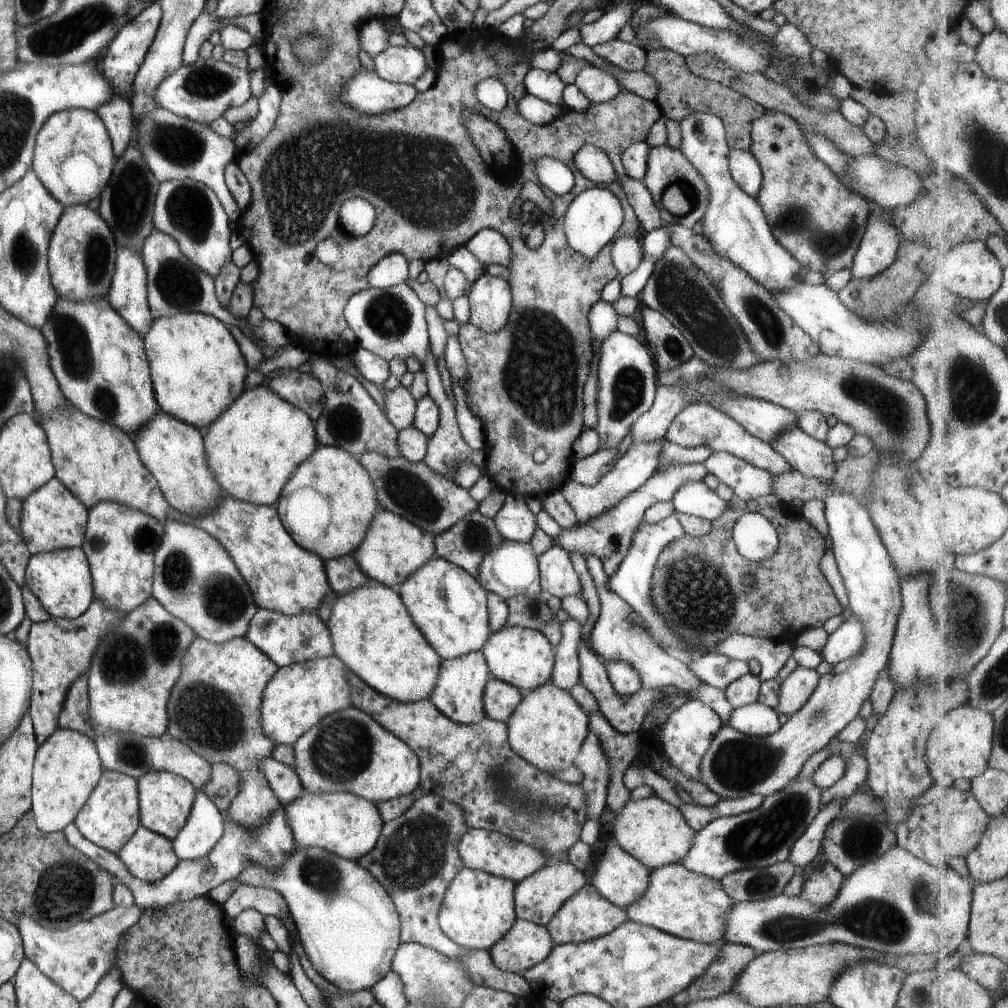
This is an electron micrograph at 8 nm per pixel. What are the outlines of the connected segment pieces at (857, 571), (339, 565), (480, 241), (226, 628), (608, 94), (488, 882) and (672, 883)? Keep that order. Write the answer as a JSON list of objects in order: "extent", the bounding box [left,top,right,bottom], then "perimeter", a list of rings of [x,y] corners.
[{"extent":[699,491,901,799],"perimeter":[[[830,491],[823,499],[825,518],[829,525],[831,550],[836,558],[838,571],[844,579],[848,594],[849,607],[863,623],[865,646],[860,655],[834,665],[832,672],[820,678],[817,688],[810,699],[781,726],[777,732],[768,737],[748,737],[724,724],[714,736],[712,743],[705,751],[699,765],[701,782],[720,799],[747,798],[751,795],[763,795],[765,798],[783,790],[792,780],[796,779],[804,763],[813,753],[824,749],[832,738],[835,738],[858,714],[862,703],[869,698],[876,678],[888,665],[889,653],[893,644],[895,627],[901,612],[899,574],[887,549],[880,539],[876,526],[872,523],[869,513],[860,501],[850,494]]]},{"extent":[324,553,368,594],"perimeter":[[[352,553],[324,561],[329,588],[337,594],[349,592],[367,584],[368,578],[358,567]]]},{"extent":[465,230,511,267],"perimeter":[[[480,230],[465,246],[485,266],[495,263],[508,267],[511,263],[511,247],[496,230]]]},{"extent":[153,520,259,643],"perimeter":[[[168,520],[156,549],[153,597],[176,618],[188,624],[199,638],[222,643],[244,637],[259,607],[228,552],[218,540],[192,526]]]},{"extent":[575,65,622,103],"perimeter":[[[594,65],[582,68],[578,72],[575,84],[591,103],[613,100],[622,91],[616,79]]]},{"extent":[438,867,517,948],"perimeter":[[[462,867],[450,882],[438,912],[442,932],[462,948],[492,948],[517,919],[514,890],[517,882],[487,872]]]},{"extent":[625,864,734,943],"perimeter":[[[669,864],[650,871],[650,884],[646,892],[625,908],[627,920],[637,922],[652,928],[657,928],[666,934],[672,934],[682,939],[691,939],[700,943],[716,943],[722,941],[725,932],[725,921],[734,904],[734,900],[723,890],[720,881],[688,871],[682,864]]]}]

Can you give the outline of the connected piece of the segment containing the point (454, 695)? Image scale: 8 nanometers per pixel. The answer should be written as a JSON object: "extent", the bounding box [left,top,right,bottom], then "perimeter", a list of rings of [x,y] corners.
{"extent":[429,650,491,724],"perimeter":[[[481,650],[456,658],[442,659],[436,688],[432,689],[429,699],[442,714],[456,724],[478,724],[487,717],[484,710],[484,689],[491,678],[490,669]]]}

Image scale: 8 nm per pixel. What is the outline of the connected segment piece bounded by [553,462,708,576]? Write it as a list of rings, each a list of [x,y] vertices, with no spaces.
[[[703,462],[686,465],[670,464],[662,471],[655,472],[640,489],[627,495],[619,504],[611,507],[607,512],[602,512],[594,520],[590,520],[588,523],[578,522],[570,529],[563,529],[557,538],[553,539],[553,543],[564,548],[568,553],[598,556],[603,562],[604,571],[612,576],[619,570],[622,560],[630,550],[634,534],[643,520],[644,512],[655,503],[670,501],[684,484],[703,481],[707,474]]]

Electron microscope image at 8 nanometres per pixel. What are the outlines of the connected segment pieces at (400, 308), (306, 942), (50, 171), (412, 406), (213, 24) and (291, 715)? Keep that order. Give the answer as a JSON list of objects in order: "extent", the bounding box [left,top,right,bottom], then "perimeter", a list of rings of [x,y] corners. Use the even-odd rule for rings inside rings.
[{"extent":[343,282,430,364],"perimeter":[[[405,282],[384,289],[363,289],[347,301],[343,314],[348,327],[356,336],[358,347],[388,362],[394,358],[406,360],[415,356],[421,364],[424,363],[430,347],[425,305]]]},{"extent":[238,846,401,993],"perimeter":[[[295,846],[280,872],[268,872],[268,868],[254,863],[243,868],[238,877],[241,884],[266,886],[284,896],[308,960],[314,970],[336,988],[352,993],[368,990],[392,968],[395,952],[401,943],[400,917],[384,886],[358,862],[333,855],[323,848]]]},{"extent":[32,109,116,206],"perimeter":[[[65,109],[52,114],[39,132],[35,143],[34,166],[32,170],[43,181],[44,188],[64,206],[88,204],[102,194],[112,178],[116,156],[113,142],[104,122],[96,111],[85,109]],[[72,154],[86,154],[90,162],[88,170],[76,170],[76,160]],[[70,174],[70,180],[66,180]]]},{"extent":[383,385,417,432],"perimeter":[[[400,385],[393,390],[383,389],[384,414],[388,421],[400,432],[407,427],[413,426],[417,401],[410,393],[409,388]]]},{"extent":[183,12,223,66],"perimeter":[[[202,12],[191,26],[186,37],[183,51],[183,66],[198,60],[200,48],[213,32],[218,31],[223,25],[222,19],[214,14]]]},{"extent":[260,655,352,747],"perimeter":[[[336,655],[292,663],[276,670],[262,692],[260,728],[275,747],[293,745],[320,718],[352,706],[348,686],[347,666]]]}]

